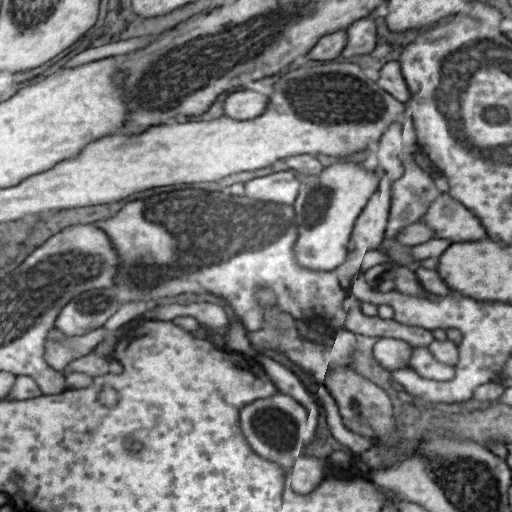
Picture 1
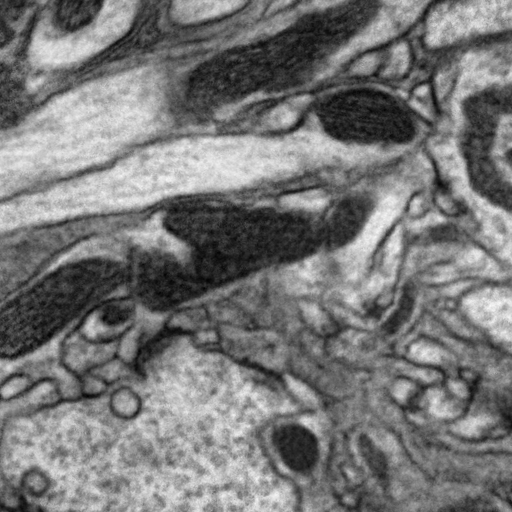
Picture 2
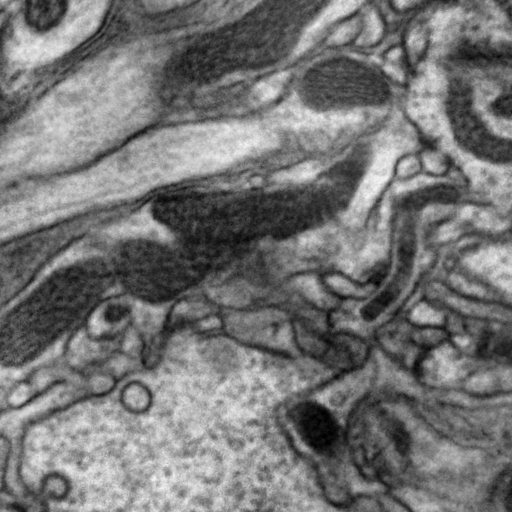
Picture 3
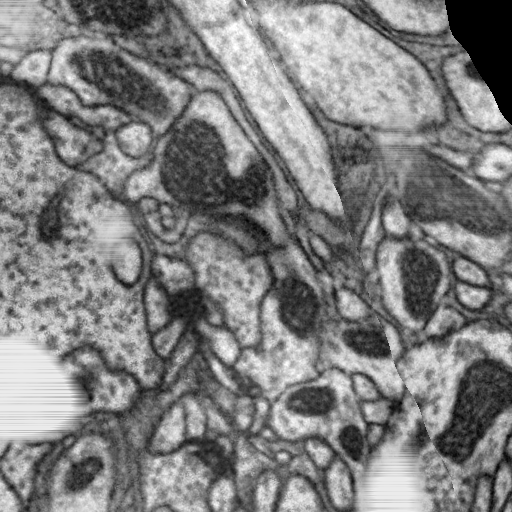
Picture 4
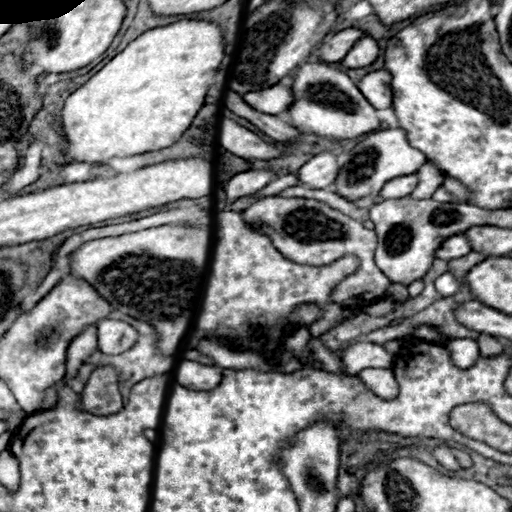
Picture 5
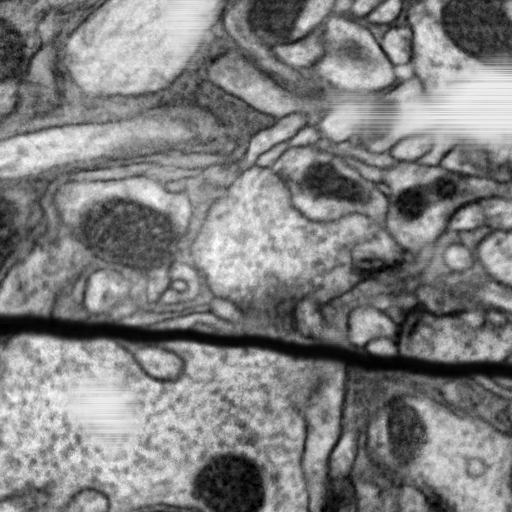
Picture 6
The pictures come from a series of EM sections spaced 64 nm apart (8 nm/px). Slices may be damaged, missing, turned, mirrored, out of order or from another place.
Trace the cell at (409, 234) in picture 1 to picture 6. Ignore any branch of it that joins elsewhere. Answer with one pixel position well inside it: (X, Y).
(470, 218)

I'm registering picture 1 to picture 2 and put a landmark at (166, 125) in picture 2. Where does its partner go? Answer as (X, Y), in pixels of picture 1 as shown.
(136, 114)

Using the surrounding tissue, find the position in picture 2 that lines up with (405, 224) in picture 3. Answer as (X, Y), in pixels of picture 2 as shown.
(412, 260)

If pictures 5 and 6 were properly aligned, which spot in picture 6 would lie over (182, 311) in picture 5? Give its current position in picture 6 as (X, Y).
(163, 265)

